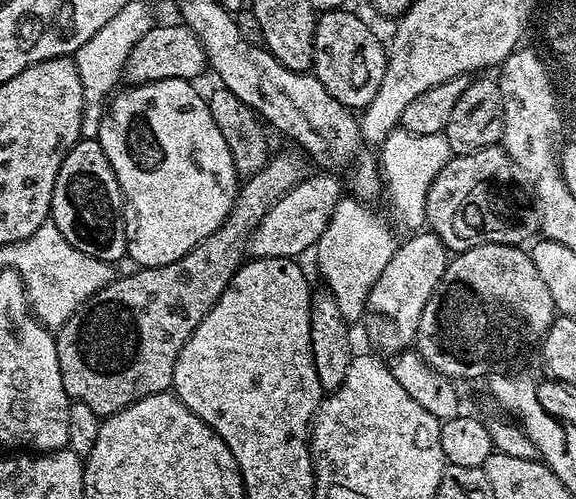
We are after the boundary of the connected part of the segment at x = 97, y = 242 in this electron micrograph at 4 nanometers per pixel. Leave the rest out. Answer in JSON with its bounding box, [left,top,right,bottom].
[51,137,127,264]

